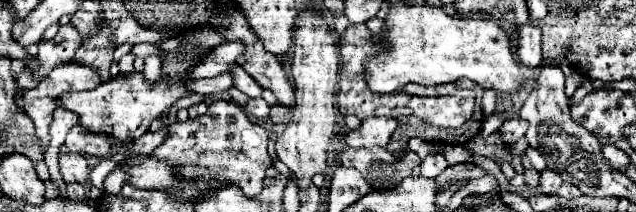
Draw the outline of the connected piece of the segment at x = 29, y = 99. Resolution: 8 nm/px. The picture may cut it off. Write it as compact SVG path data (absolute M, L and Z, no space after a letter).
M73 62L57 64L51 74L47 74L31 90L23 90L25 112L33 120L37 136L43 140L43 148L49 144L49 124L53 120L53 110L61 94L93 90L99 86L99 76L91 68L83 68Z

